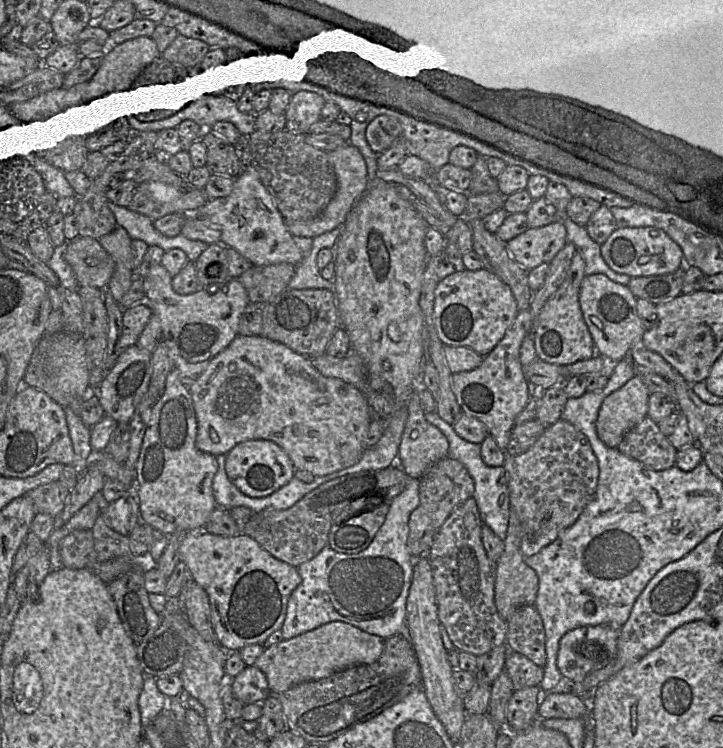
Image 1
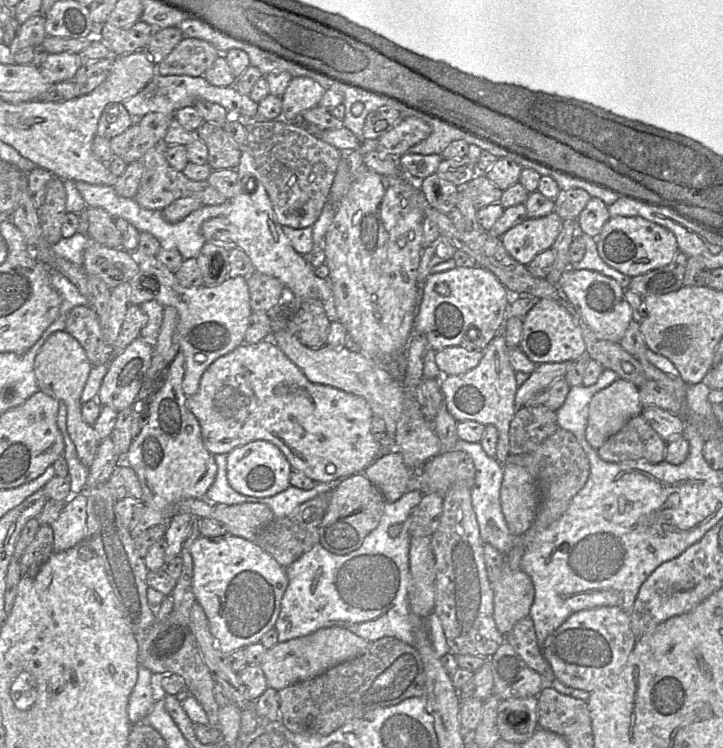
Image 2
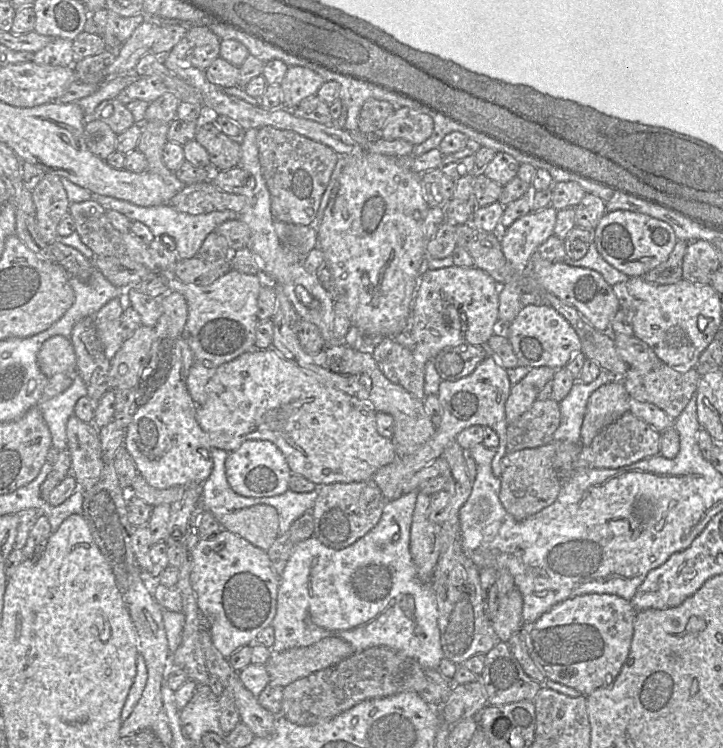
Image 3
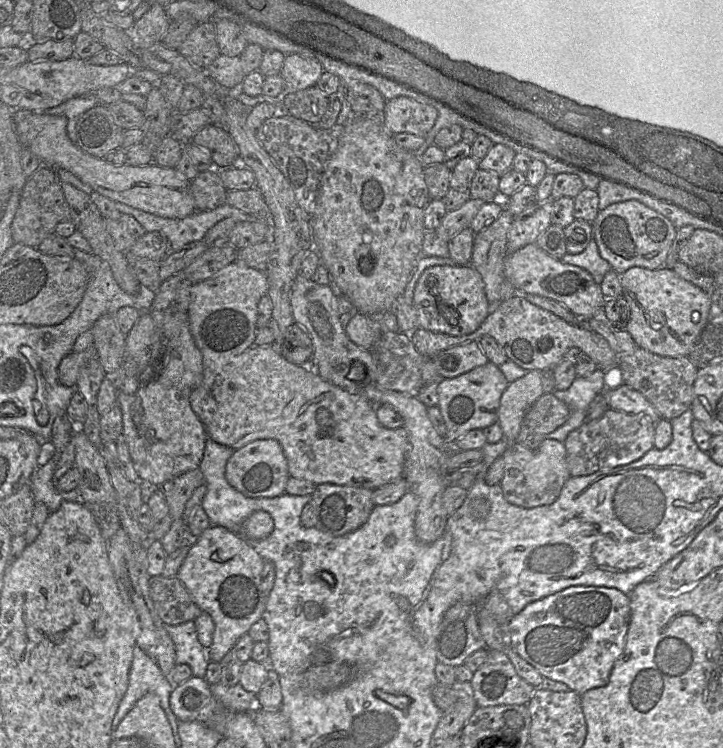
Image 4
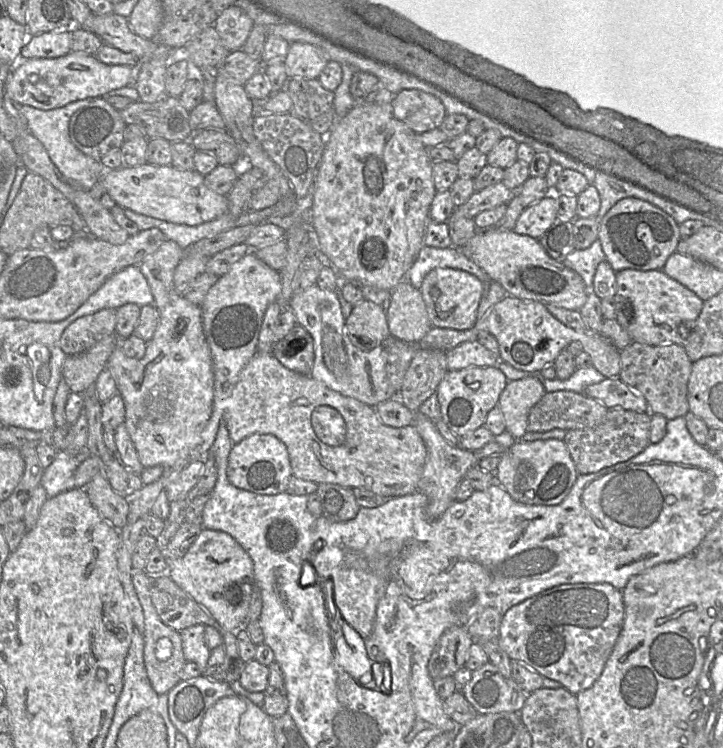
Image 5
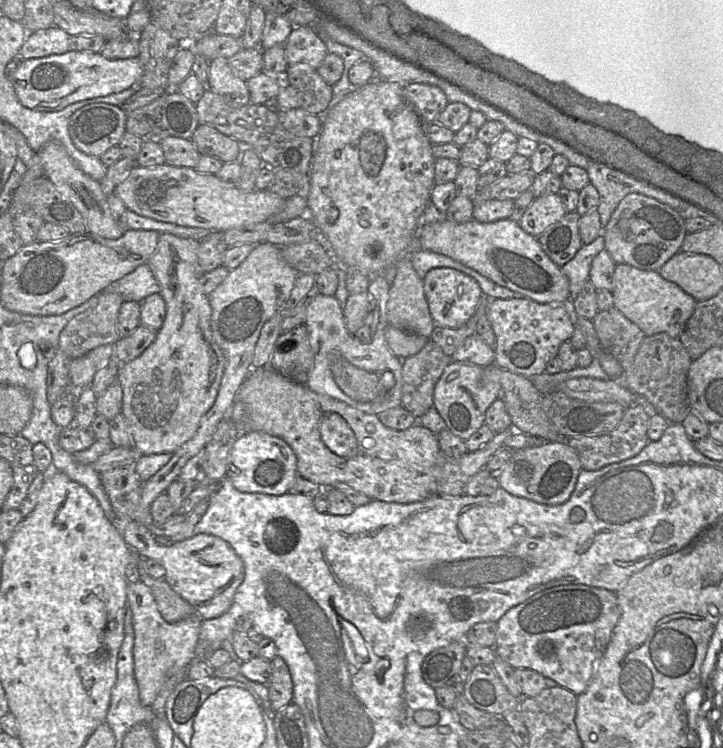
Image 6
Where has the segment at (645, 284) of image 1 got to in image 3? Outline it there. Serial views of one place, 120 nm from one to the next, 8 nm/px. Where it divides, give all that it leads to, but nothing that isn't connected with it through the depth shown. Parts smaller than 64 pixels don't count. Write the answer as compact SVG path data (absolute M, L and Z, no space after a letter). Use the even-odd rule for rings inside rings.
M677 240L668 259L642 276L654 285L669 285L679 282L682 278L683 257L690 242Z

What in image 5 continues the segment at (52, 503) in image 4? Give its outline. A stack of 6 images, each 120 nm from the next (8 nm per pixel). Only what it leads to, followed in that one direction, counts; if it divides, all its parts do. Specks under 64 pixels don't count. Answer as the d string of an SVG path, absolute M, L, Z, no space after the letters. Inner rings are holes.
M86 450L77 454L58 451L52 464L44 469L40 481L48 498L75 488L74 472L81 461L88 456L89 454Z

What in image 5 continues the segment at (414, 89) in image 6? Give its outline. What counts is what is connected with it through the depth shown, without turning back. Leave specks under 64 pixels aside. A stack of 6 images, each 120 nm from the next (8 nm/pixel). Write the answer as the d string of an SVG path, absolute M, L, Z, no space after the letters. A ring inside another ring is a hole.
M403 90L391 96L393 115L415 133L439 128L446 117L443 103L420 90Z

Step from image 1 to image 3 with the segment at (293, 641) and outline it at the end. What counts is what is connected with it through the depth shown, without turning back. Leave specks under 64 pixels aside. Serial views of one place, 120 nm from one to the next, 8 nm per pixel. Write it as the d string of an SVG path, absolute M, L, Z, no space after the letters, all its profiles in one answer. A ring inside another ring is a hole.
M327 637L311 646L272 652L266 667L271 681L286 687L297 679L338 664L354 652L344 639Z

